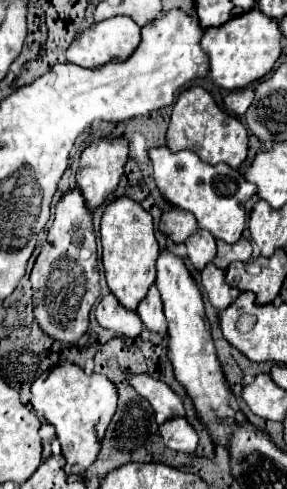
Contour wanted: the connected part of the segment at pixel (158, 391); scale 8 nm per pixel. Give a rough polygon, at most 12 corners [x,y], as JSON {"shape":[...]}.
{"shape":[[148,373],[126,379],[152,405],[158,425],[184,417],[180,397]]}

